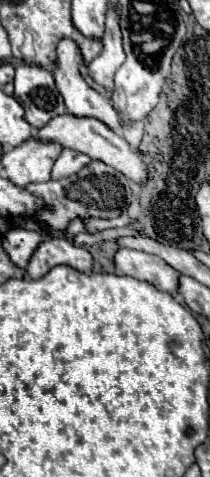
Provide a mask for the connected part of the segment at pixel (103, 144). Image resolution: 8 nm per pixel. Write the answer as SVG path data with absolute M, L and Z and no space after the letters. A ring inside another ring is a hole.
M72 114L56 116L44 128L38 128L36 138L42 142L56 142L62 148L72 148L76 152L90 156L92 160L102 160L104 164L120 170L126 178L130 178L136 184L144 184L148 180L148 168L142 162L142 158L138 156L138 152L132 150L122 136L118 136L116 132L112 132L110 128L106 128L102 122L98 122L94 118L78 118Z

